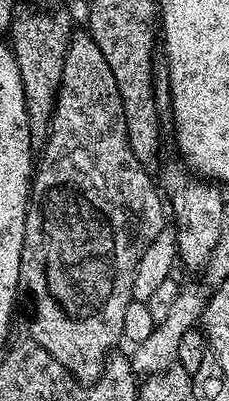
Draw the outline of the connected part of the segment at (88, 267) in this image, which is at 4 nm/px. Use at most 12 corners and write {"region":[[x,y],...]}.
{"region":[[69,40],[31,184],[32,342],[95,381],[167,227],[119,85]]}

